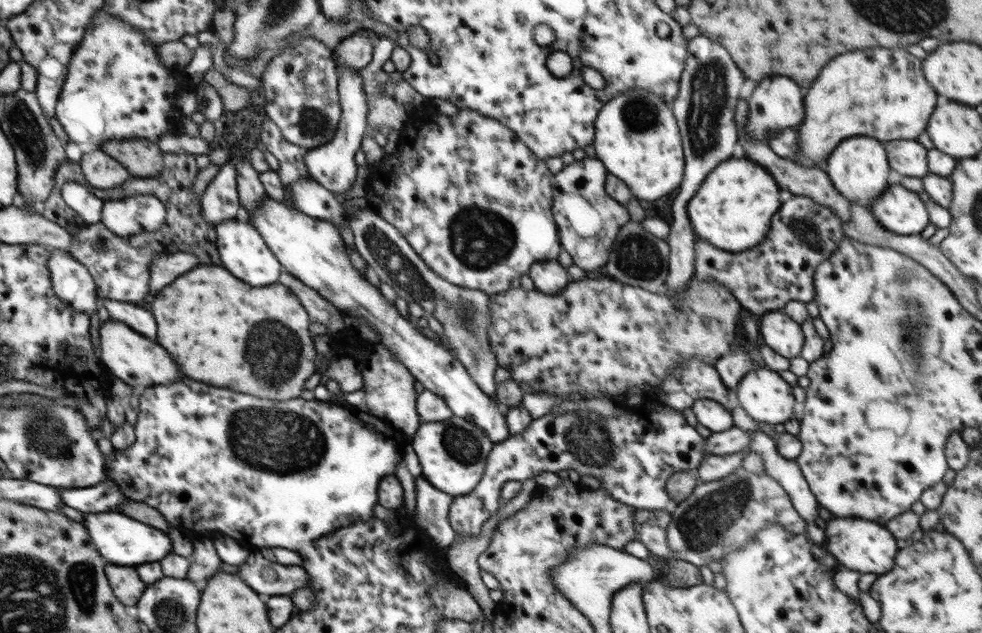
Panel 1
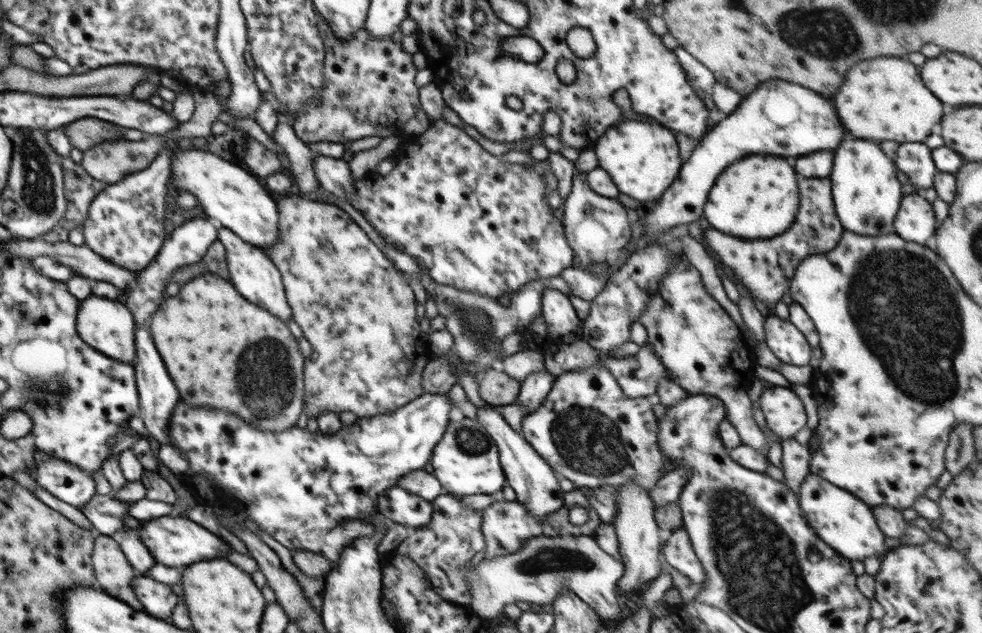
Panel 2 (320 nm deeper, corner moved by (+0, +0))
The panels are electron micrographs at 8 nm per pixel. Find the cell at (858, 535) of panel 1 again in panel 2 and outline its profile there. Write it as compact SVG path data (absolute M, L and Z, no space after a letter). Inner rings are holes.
M809 474L798 492L798 504L808 524L817 535L839 555L849 561L861 560L886 552L885 534L877 525L873 510L843 488L830 484L818 475Z

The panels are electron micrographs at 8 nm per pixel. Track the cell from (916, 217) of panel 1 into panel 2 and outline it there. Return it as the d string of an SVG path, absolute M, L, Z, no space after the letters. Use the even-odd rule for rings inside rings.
M922 192L903 196L897 214L893 226L900 238L904 238L908 242L926 244L926 240L935 236L934 210Z

